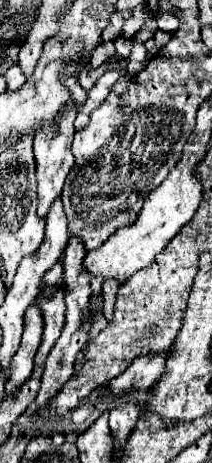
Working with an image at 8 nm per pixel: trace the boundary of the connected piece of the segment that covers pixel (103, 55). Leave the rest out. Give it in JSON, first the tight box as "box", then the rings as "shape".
{"box":[89,42,115,68],"shape":[[[113,42],[101,44],[99,48],[93,50],[91,60],[89,60],[89,68],[99,68],[99,66],[103,66],[111,56],[115,56],[115,46],[113,46]]]}

